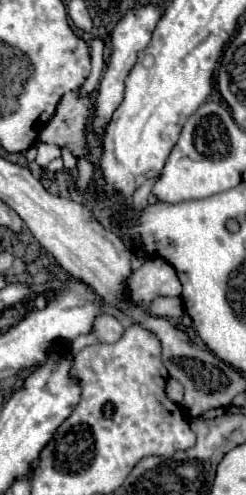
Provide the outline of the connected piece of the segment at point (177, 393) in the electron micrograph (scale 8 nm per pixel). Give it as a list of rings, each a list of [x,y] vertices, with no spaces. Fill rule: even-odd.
[[[175,378],[167,380],[167,390],[165,392],[167,392],[167,398],[171,398],[177,404],[183,400],[183,386]]]

